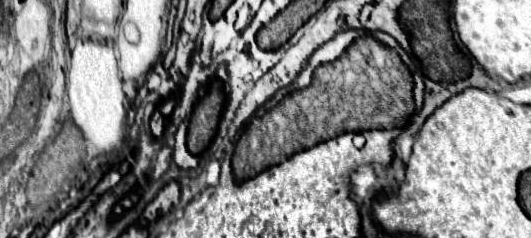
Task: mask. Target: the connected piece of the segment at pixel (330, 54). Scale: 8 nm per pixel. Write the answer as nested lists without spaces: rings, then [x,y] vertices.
[[[348,29],[348,31],[340,31],[332,41],[324,43],[308,61],[308,67],[310,69],[316,69],[324,63],[332,63],[336,59],[340,59],[348,47],[352,47],[354,41],[358,41],[360,37],[370,37],[370,35],[364,35],[364,31],[354,31],[354,29]]]

